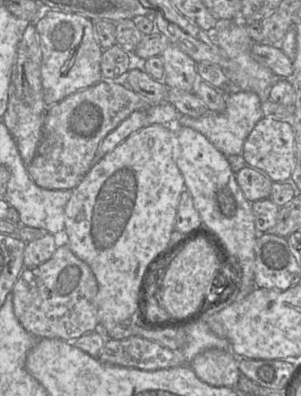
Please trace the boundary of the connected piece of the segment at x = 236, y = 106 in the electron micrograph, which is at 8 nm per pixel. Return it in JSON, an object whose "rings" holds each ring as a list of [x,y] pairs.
{"rings":[[[234,89],[231,92],[224,92],[226,109],[222,113],[208,112],[199,118],[192,118],[181,115],[176,121],[176,127],[189,127],[203,134],[219,151],[226,157],[240,155],[246,138],[255,125],[262,119],[261,109],[262,96],[250,91]]]}

